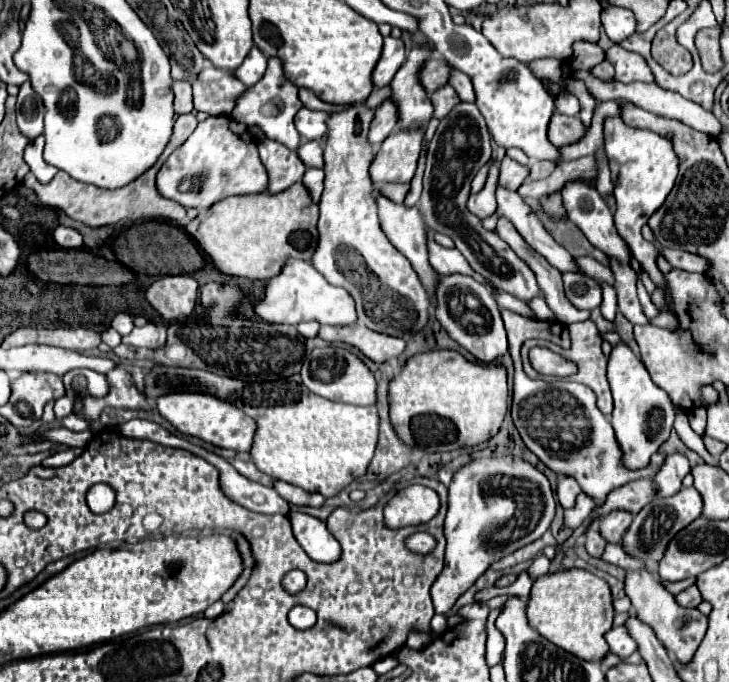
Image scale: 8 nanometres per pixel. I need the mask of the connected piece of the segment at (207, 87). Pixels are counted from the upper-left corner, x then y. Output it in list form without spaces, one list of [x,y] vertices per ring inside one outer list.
[[[207,67],[195,81],[195,109],[209,115],[231,115],[237,99],[247,87],[221,69]]]

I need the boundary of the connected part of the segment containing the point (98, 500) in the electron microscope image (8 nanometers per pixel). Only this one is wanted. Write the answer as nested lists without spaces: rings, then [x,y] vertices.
[[[105,483],[93,485],[87,493],[87,505],[89,505],[91,513],[97,513],[97,515],[107,513],[113,507],[113,503],[115,503],[115,493]]]

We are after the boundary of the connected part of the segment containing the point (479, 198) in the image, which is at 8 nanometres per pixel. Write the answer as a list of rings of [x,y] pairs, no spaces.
[[[491,161],[487,181],[479,193],[473,193],[467,201],[469,211],[477,215],[479,219],[485,219],[497,211],[497,199],[495,199],[495,189],[497,189],[497,175],[499,175],[499,163]]]

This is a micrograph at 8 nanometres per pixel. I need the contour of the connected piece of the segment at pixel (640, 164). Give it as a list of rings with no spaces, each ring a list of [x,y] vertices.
[[[607,117],[603,121],[603,139],[605,139],[605,153],[611,167],[611,181],[615,185],[613,193],[617,199],[617,211],[615,211],[615,227],[619,235],[627,241],[631,247],[637,263],[641,269],[651,277],[651,281],[663,289],[663,273],[657,267],[657,247],[643,239],[641,227],[647,223],[647,219],[663,205],[665,197],[673,189],[675,177],[677,177],[677,155],[671,147],[671,143],[647,129],[635,129],[627,127],[621,117]]]

